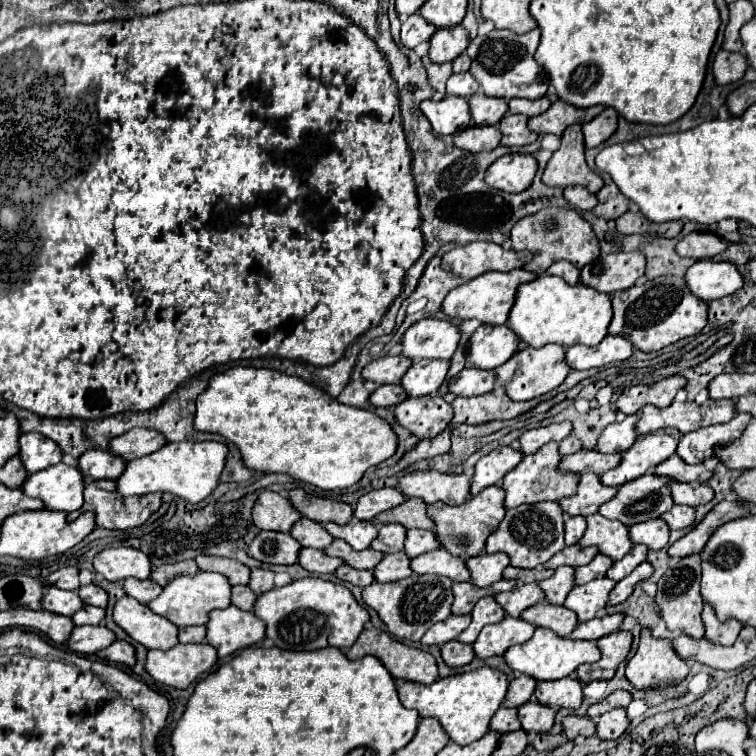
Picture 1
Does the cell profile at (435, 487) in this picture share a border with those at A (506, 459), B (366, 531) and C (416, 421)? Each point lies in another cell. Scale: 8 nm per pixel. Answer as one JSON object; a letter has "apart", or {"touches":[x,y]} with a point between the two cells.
{"A":{"touches":[470,486]},"B":"apart","C":"apart"}

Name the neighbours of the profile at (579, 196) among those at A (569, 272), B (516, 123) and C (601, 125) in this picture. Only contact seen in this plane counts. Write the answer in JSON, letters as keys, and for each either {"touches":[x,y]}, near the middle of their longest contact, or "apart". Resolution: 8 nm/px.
{"A":"apart","B":"apart","C":"apart"}

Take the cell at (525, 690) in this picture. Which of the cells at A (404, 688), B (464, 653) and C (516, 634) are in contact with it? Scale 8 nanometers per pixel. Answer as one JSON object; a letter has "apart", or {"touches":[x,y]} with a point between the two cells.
{"A":{"touches":[505,694]},"B":"apart","C":"apart"}

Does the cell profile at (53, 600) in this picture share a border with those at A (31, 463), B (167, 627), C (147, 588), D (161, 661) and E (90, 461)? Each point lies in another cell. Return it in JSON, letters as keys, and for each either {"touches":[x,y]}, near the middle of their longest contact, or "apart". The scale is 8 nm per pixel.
{"A":"apart","B":"apart","C":"apart","D":"apart","E":"apart"}

